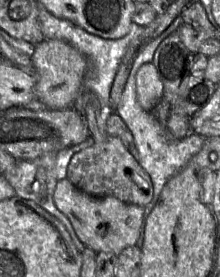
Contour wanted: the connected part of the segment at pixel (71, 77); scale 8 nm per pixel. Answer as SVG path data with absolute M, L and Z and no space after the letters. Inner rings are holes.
M45 39L36 45L31 60L37 73L36 99L48 109L63 110L73 108L82 92L83 80L90 68L87 58L66 41Z

